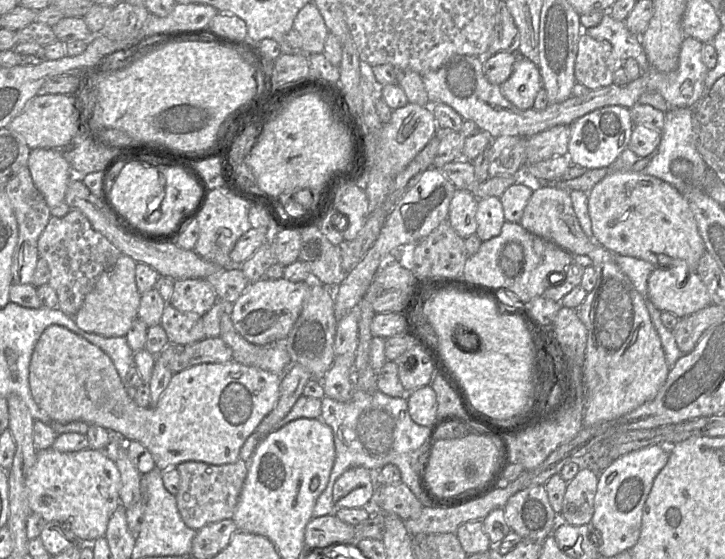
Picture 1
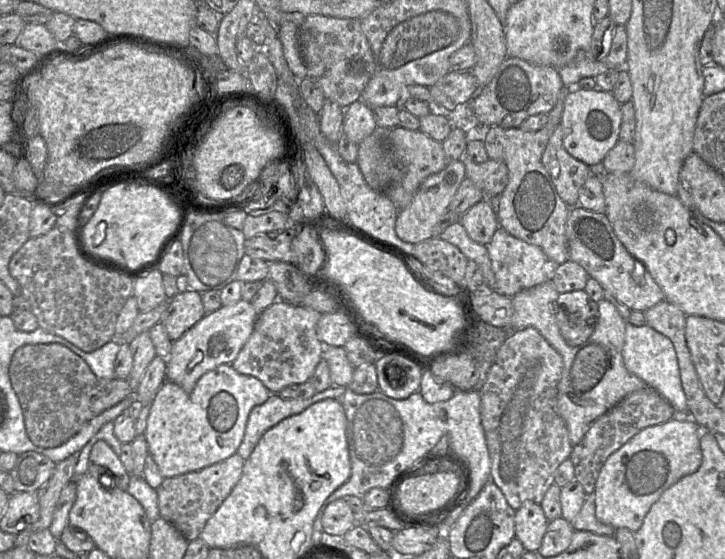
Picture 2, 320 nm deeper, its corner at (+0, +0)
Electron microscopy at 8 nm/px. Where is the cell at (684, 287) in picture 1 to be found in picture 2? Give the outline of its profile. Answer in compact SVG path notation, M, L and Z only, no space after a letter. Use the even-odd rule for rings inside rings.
M581 206L571 207L566 222L566 235L569 260L582 266L604 290L608 290L614 298L626 305L631 311L645 312L665 300L665 295L649 271L643 268L641 262L636 260L617 238L605 213L593 212Z

